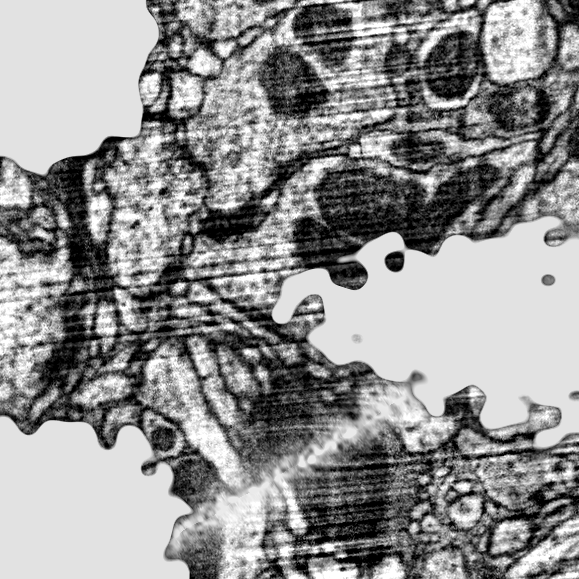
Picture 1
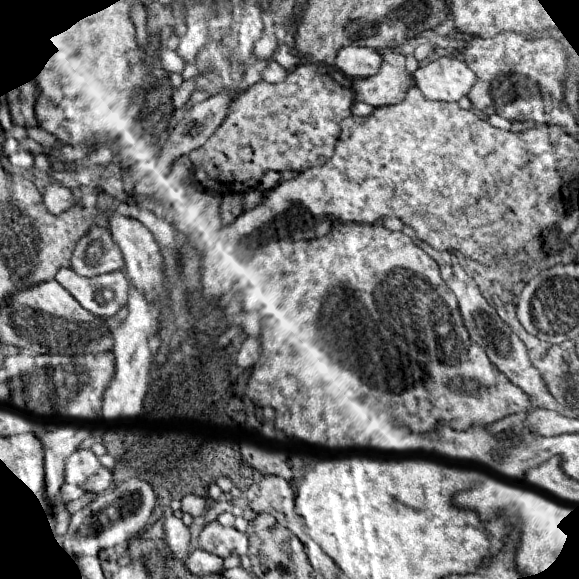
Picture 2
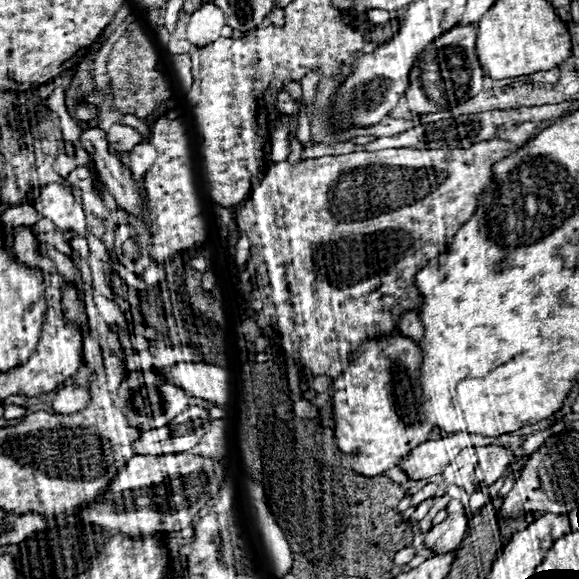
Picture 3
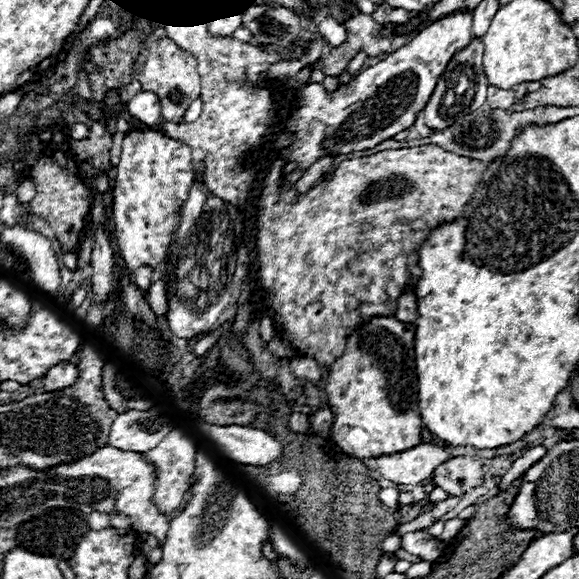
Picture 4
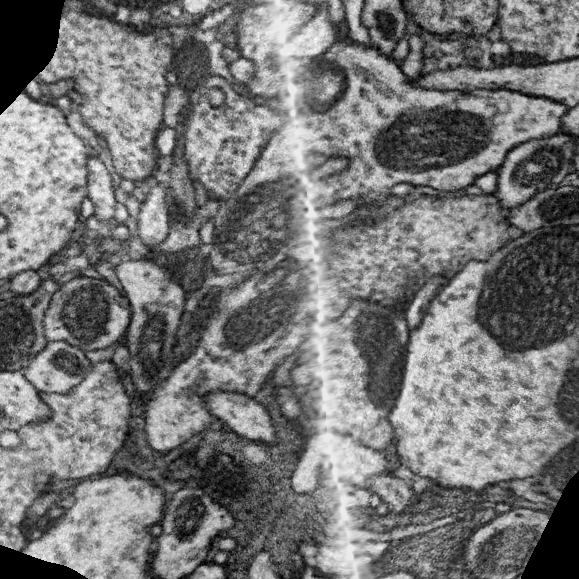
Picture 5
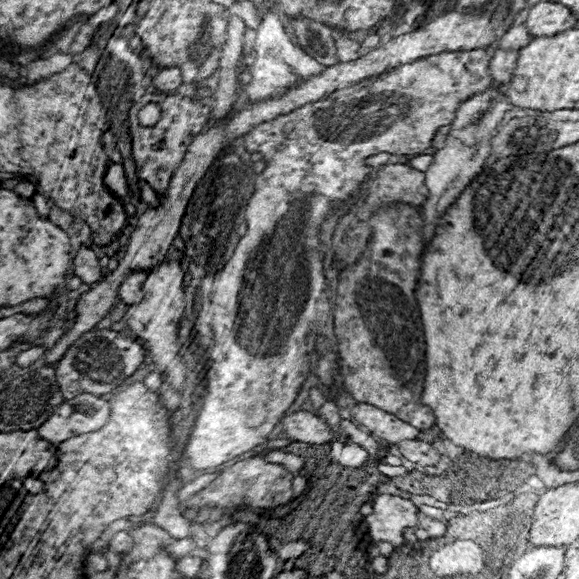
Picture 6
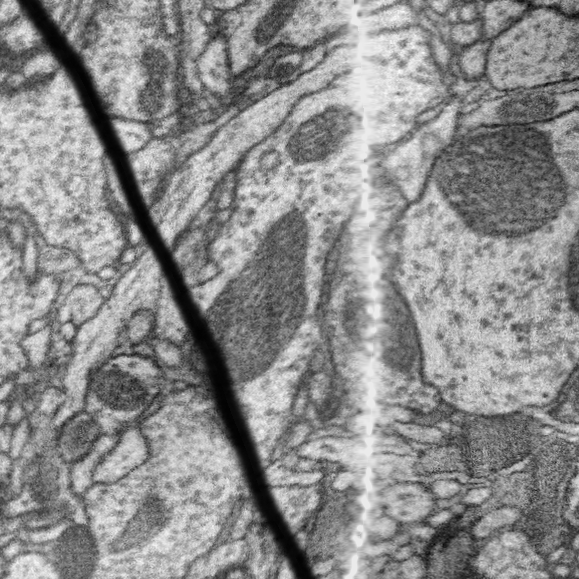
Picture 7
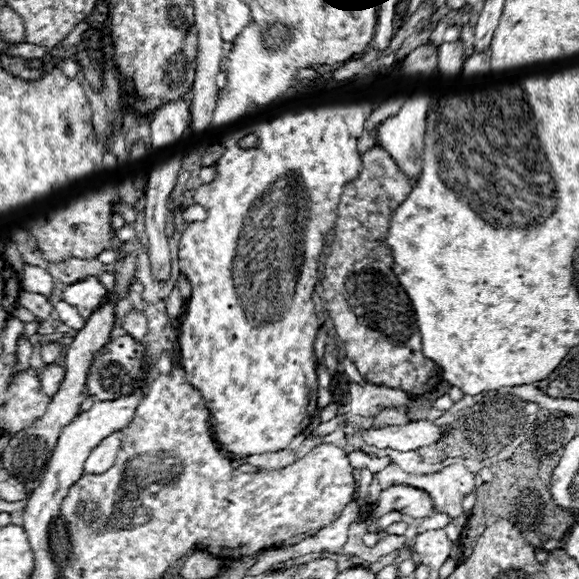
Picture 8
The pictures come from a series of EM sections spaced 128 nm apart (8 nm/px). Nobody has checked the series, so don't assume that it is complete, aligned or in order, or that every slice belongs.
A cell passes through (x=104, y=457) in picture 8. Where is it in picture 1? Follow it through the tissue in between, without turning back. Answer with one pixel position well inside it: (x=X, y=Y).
(x=162, y=439)

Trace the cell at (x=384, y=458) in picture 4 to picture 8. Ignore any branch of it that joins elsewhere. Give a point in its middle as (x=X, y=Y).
(x=366, y=401)

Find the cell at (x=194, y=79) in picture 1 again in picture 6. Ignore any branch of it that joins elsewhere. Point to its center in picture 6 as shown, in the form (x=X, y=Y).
(x=186, y=31)

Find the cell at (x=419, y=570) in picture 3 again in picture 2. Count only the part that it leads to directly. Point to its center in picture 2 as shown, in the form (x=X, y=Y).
(x=177, y=536)

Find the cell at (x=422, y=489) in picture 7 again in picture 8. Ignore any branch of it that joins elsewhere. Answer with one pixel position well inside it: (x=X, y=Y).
(x=410, y=500)

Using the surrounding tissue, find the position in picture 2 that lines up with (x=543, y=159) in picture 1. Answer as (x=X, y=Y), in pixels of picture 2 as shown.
(x=546, y=433)

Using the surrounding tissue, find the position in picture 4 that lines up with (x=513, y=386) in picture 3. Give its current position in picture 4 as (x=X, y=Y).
(x=507, y=396)

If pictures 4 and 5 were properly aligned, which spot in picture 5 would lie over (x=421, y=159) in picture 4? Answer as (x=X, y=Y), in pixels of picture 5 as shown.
(x=481, y=210)

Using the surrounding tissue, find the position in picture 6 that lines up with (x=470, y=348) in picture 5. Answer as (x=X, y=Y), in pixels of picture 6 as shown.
(x=493, y=308)

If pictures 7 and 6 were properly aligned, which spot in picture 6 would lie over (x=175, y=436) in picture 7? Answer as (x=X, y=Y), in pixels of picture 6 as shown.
(x=124, y=413)

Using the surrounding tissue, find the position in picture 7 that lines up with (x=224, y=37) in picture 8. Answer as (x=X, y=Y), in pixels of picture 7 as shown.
(x=202, y=67)

